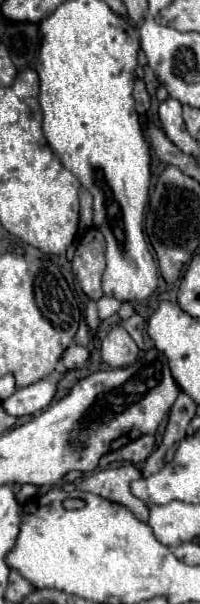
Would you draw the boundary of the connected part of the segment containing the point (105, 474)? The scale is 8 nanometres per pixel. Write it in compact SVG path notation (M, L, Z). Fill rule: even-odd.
M123 463L117 467L107 467L107 469L99 469L87 477L83 477L77 483L79 491L91 491L99 497L105 497L109 501L121 503L127 509L135 509L139 505L139 501L131 495L129 491L129 483L133 479L139 479L141 471L131 465L131 463Z

